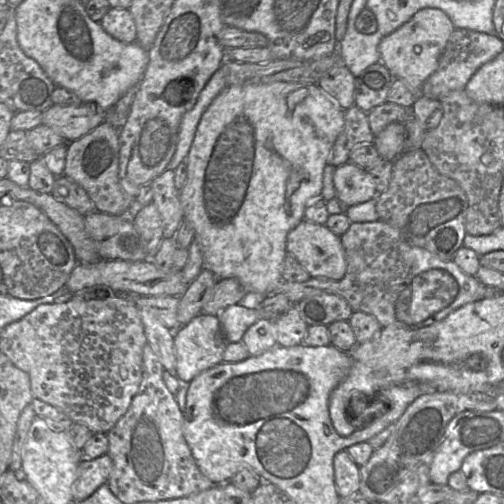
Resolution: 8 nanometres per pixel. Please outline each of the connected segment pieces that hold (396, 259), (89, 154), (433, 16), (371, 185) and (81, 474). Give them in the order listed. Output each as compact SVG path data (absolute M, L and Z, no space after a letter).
M377 220L374 222L352 223L341 236L345 250L347 268L341 280L311 277L306 282L283 281L271 294L248 293L240 302L247 308L256 307L268 295L285 294L297 304L302 299L320 293L329 293L344 298L353 311L374 316L382 327L397 326L405 329L419 329L445 319L459 307L484 298L485 285L476 276L468 275L453 260L442 260L428 250L411 246L404 241L398 229Z
M102 122L81 138L67 143L64 173L66 177L82 186L99 212L111 215L129 215L136 208L135 198L131 198L122 188L119 180L119 128L109 122Z
M423 8L379 43L380 62L394 78L403 80L417 95L423 84L435 72L447 42L454 32L449 16L437 8Z
M352 162L335 168L333 181L336 198L349 207L376 198L378 194L372 175Z
M104 454L95 459L82 458L73 487L74 501L81 501L92 495L102 484L105 484L113 468L112 459Z

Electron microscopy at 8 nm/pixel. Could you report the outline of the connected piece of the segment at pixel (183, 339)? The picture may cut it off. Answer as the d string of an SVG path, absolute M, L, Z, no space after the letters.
M201 313L187 325L181 326L174 331L177 378L182 383L190 383L201 372L223 362L227 344L218 316Z

